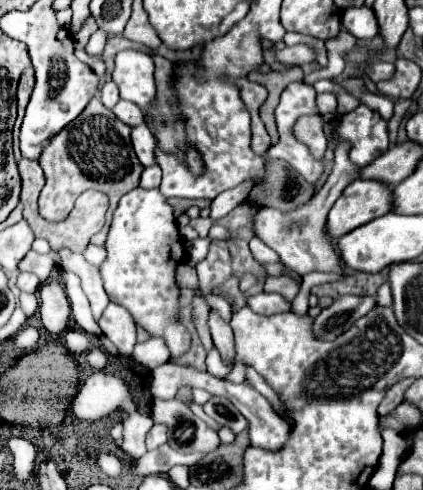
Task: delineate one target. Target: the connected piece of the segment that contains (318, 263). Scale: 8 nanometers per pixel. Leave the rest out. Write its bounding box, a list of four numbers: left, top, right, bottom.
[255,144,359,276]

